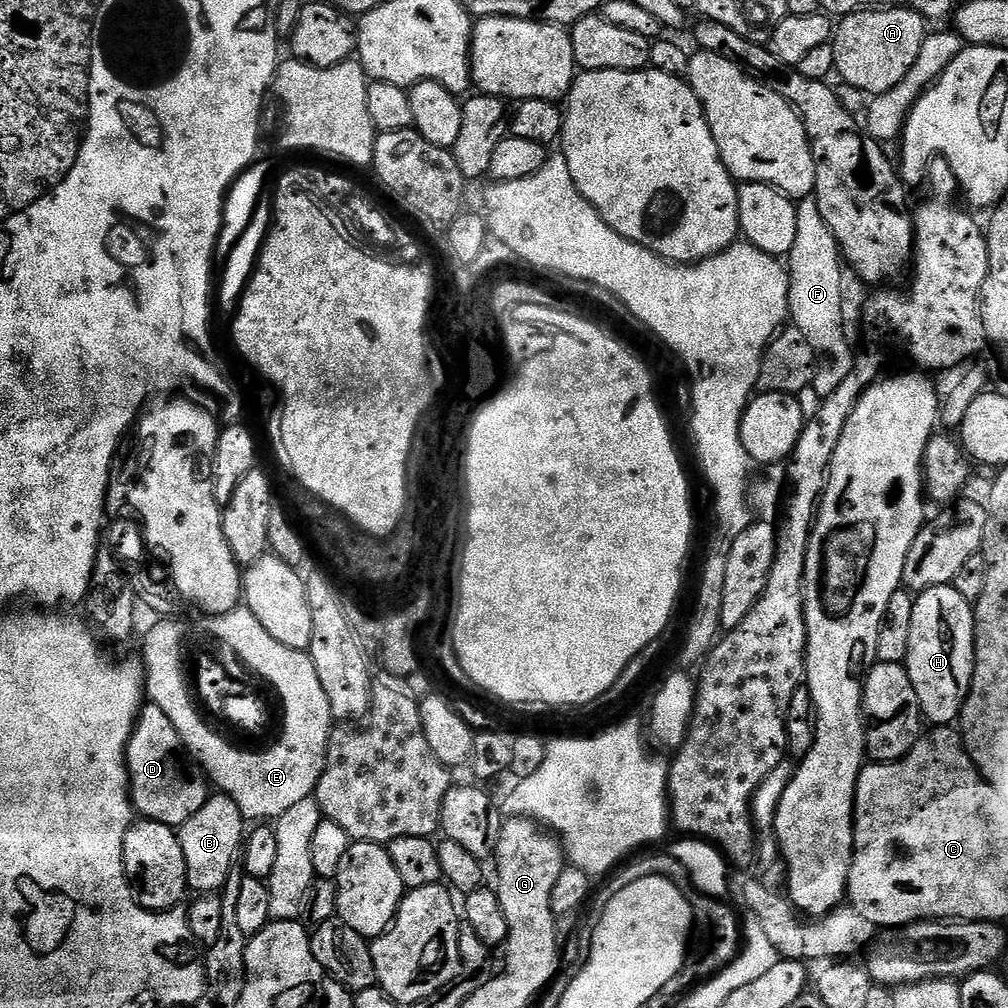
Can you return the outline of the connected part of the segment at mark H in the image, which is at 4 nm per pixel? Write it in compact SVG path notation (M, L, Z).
M939 584L925 588L913 599L910 618L910 640L906 667L914 694L918 694L918 706L921 717L932 724L955 725L964 708L964 699L972 684L972 668L976 664L976 618L973 605L951 584Z

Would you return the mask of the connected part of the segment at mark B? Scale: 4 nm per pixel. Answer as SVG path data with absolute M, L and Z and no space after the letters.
M215 795L178 828L188 867L188 888L196 894L216 894L221 891L233 865L241 855L242 845L246 839L246 821L242 810L238 810L236 803L228 796Z

